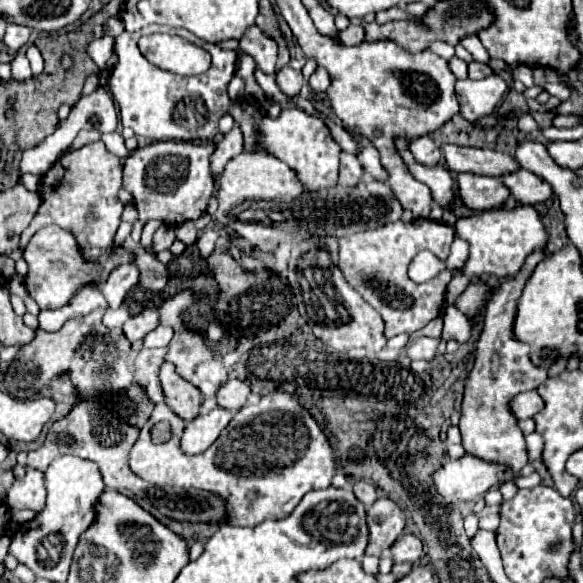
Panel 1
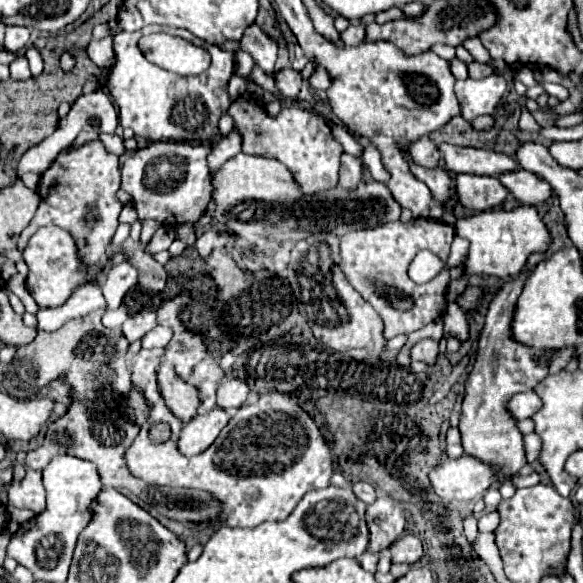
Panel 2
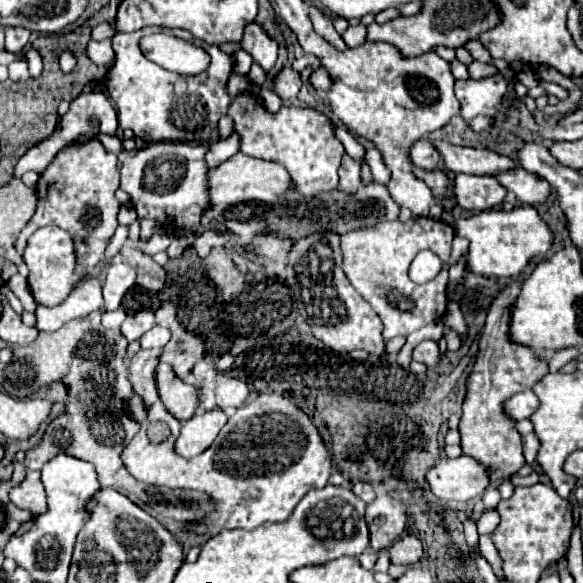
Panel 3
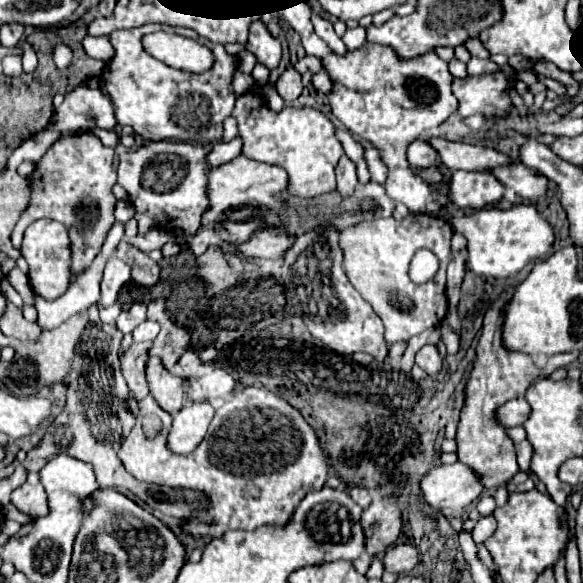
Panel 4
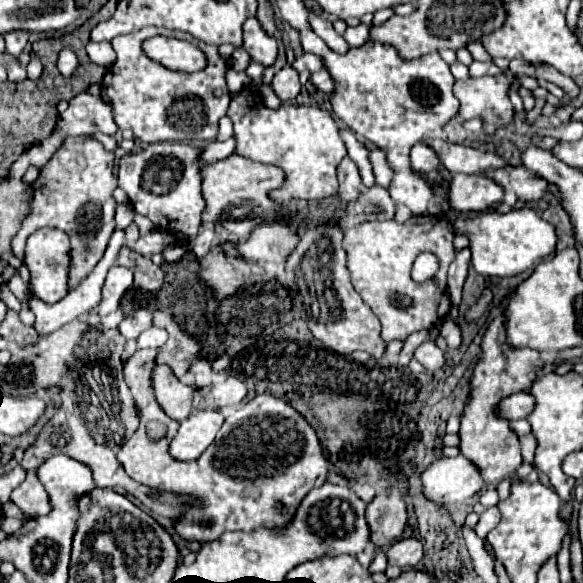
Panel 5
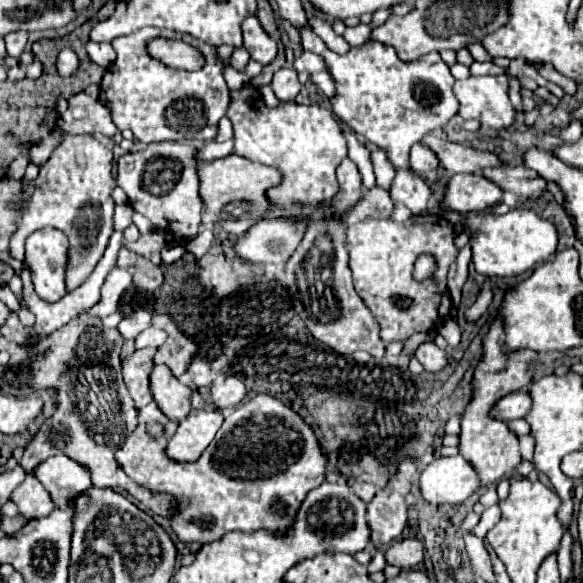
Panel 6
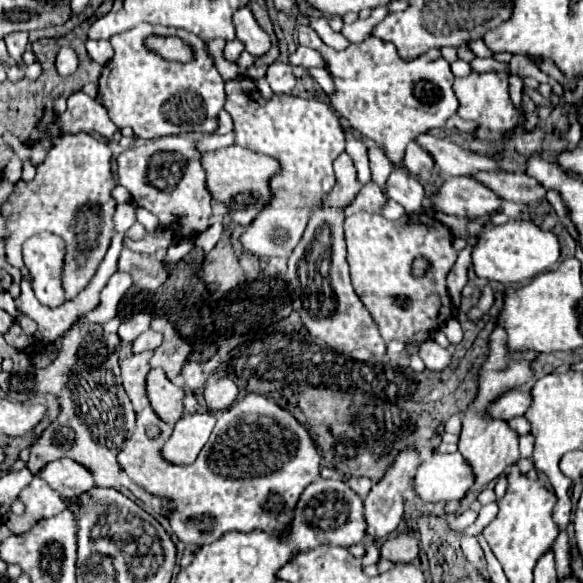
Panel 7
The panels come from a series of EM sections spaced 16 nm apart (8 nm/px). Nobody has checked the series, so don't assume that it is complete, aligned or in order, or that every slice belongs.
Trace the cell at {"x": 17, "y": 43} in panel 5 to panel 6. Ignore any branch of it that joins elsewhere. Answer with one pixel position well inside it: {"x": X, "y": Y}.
{"x": 16, "y": 42}

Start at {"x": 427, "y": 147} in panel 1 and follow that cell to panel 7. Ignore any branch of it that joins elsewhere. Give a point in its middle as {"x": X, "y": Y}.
{"x": 417, "y": 161}

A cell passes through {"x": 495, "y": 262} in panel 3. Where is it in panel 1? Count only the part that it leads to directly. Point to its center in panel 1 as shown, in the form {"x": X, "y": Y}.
{"x": 500, "y": 240}

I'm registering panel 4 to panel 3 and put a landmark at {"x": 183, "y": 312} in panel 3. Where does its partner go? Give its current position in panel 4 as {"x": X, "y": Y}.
{"x": 174, "y": 306}

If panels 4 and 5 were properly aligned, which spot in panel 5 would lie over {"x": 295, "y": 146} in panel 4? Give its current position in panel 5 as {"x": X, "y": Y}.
{"x": 294, "y": 145}

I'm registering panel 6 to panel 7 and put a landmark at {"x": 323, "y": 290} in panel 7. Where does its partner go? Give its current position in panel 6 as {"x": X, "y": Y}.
{"x": 325, "y": 295}

